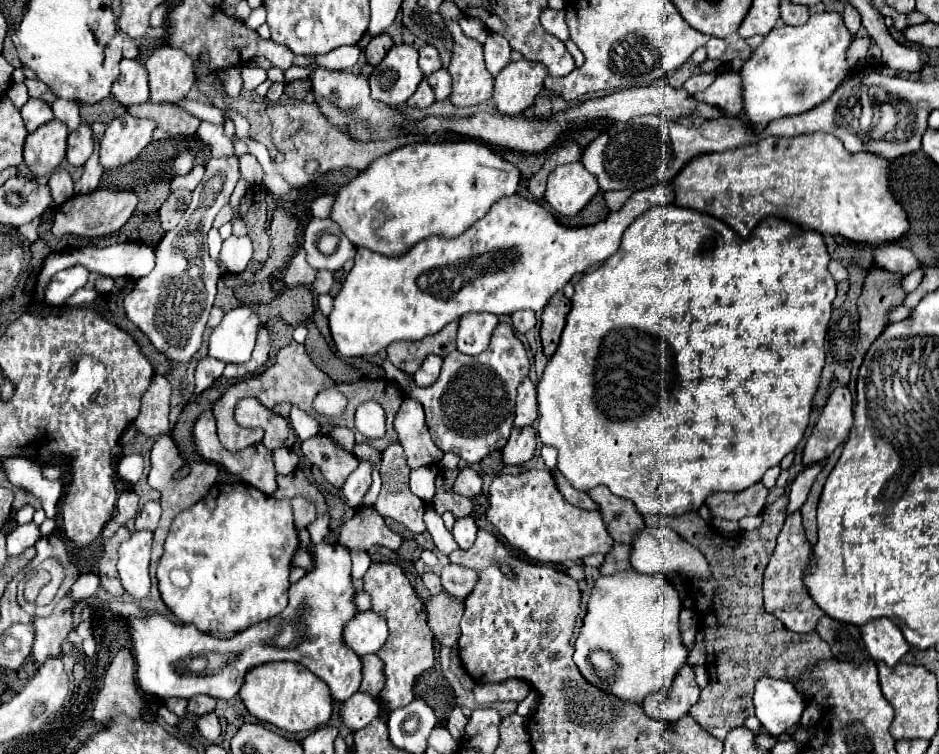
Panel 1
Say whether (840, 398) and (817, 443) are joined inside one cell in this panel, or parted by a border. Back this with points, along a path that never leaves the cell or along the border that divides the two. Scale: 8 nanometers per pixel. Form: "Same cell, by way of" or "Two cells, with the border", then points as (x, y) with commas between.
Same cell, by way of (832, 419)

